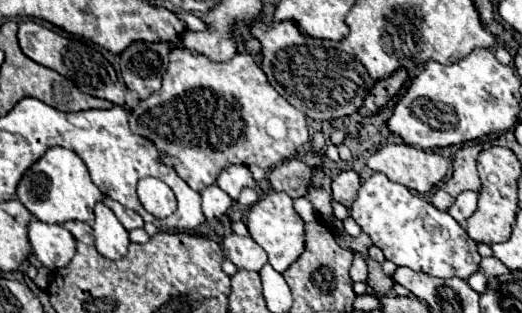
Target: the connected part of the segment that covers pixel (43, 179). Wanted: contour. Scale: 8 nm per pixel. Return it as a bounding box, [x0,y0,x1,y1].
[17,146,103,224]

